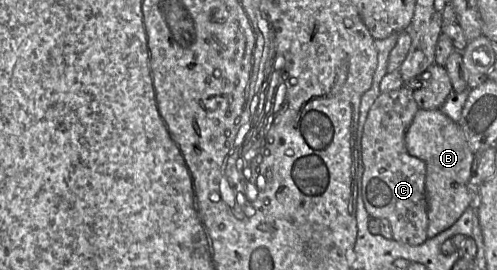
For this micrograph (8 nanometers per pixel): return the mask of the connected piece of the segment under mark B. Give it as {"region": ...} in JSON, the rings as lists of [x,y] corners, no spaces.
{"region":[[[418,109],[406,132],[405,145],[411,156],[426,164],[427,237],[433,238],[450,228],[469,206],[475,204],[474,194],[470,192],[468,184],[474,153],[470,150],[459,123],[440,109]]]}

